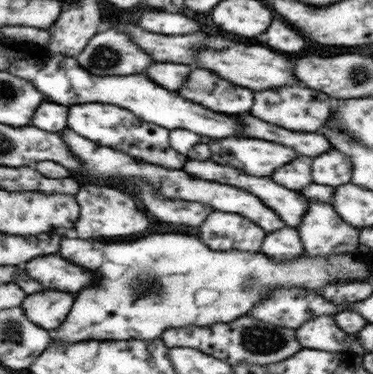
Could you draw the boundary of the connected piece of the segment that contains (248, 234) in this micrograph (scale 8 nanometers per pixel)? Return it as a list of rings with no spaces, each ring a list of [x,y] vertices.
[[[213,212],[208,218],[198,230],[202,242],[206,242],[210,250],[260,252],[266,234],[260,226],[256,226],[248,218],[228,212]]]

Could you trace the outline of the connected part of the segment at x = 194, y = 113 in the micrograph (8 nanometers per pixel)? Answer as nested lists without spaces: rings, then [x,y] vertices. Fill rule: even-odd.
[[[52,54],[50,56],[50,64],[40,62],[40,64],[30,64],[28,60],[14,60],[6,72],[12,75],[18,75],[20,78],[26,78],[28,82],[34,82],[34,86],[38,86],[38,90],[42,90],[42,94],[46,94],[46,98],[50,102],[58,102],[62,106],[72,106],[72,104],[82,104],[82,102],[108,102],[108,104],[118,104],[118,106],[126,106],[128,110],[134,110],[136,114],[142,114],[142,118],[146,118],[148,122],[156,122],[160,126],[166,128],[188,128],[196,134],[202,136],[210,136],[210,138],[226,138],[226,136],[238,136],[238,124],[234,118],[224,116],[224,114],[216,114],[200,104],[194,104],[186,98],[176,94],[172,94],[167,88],[158,86],[156,82],[152,82],[148,76],[144,74],[132,74],[132,76],[90,76],[78,62],[76,58],[70,58],[64,54]]]

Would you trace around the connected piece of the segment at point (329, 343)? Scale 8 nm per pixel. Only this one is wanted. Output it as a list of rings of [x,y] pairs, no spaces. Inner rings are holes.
[[[314,318],[314,322],[306,322],[296,330],[296,338],[304,348],[318,348],[328,352],[344,352],[346,336],[334,322],[334,318]]]

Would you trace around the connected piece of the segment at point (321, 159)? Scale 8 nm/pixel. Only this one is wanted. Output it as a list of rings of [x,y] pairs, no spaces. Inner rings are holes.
[[[328,150],[314,158],[314,178],[326,186],[340,186],[350,182],[352,162],[338,150]]]

